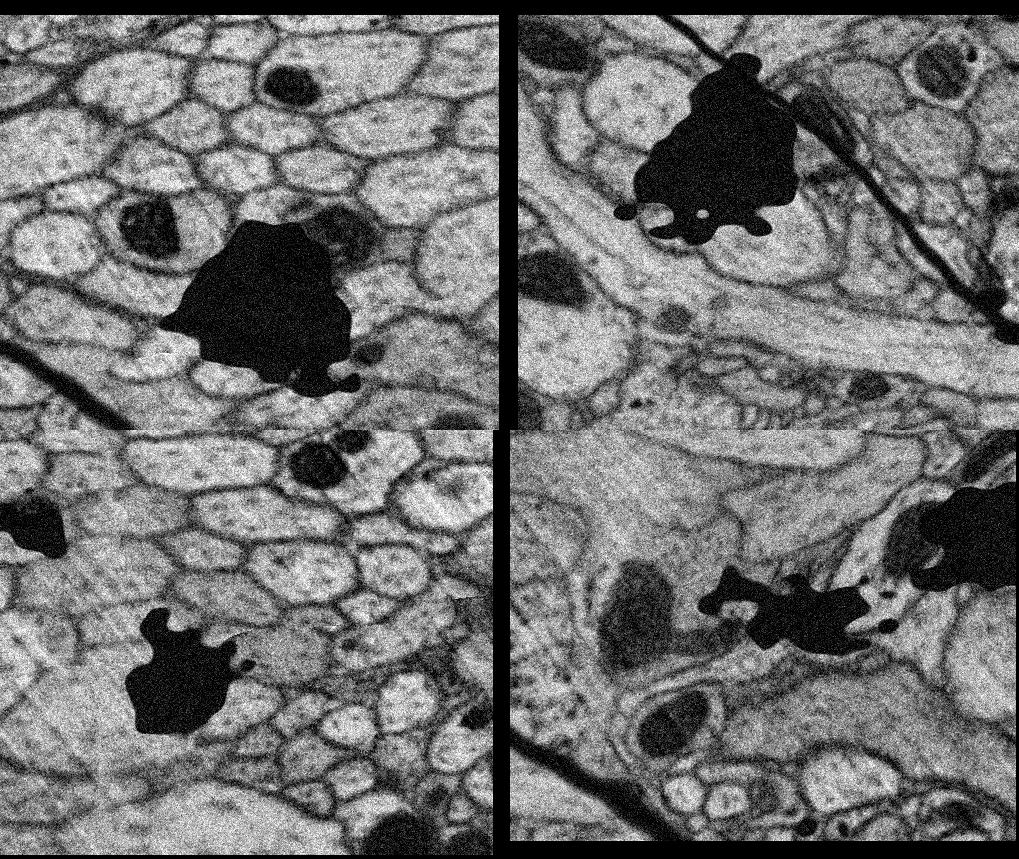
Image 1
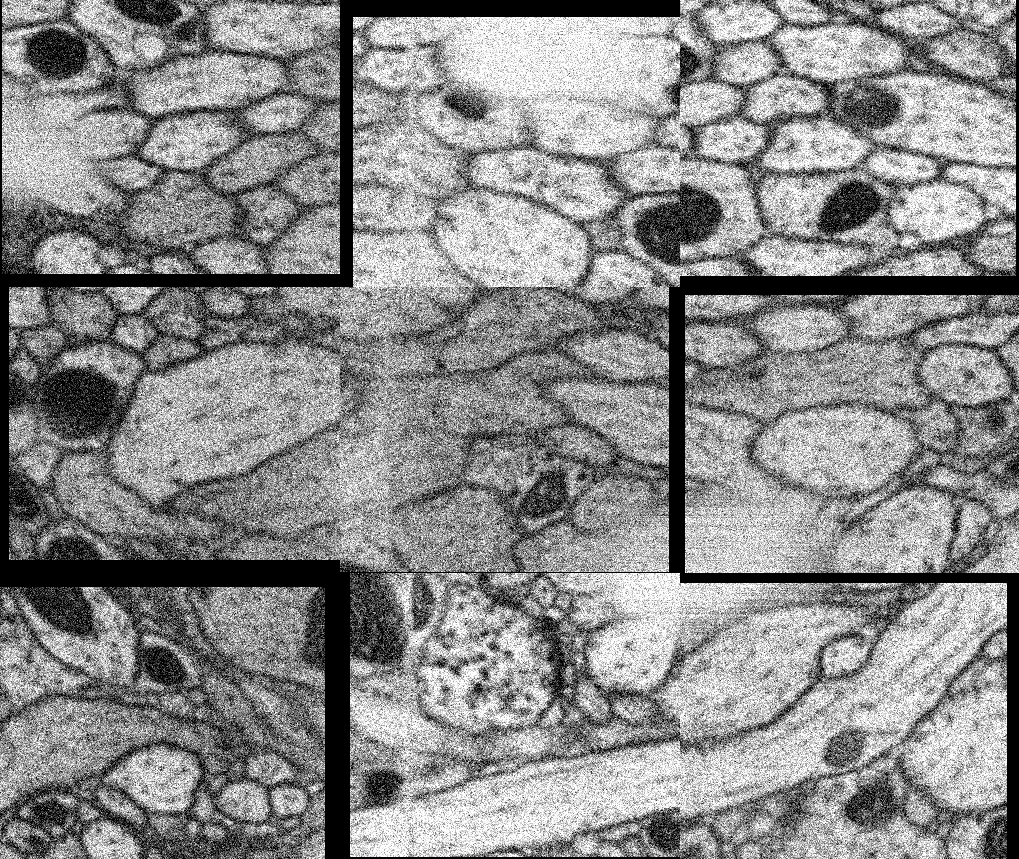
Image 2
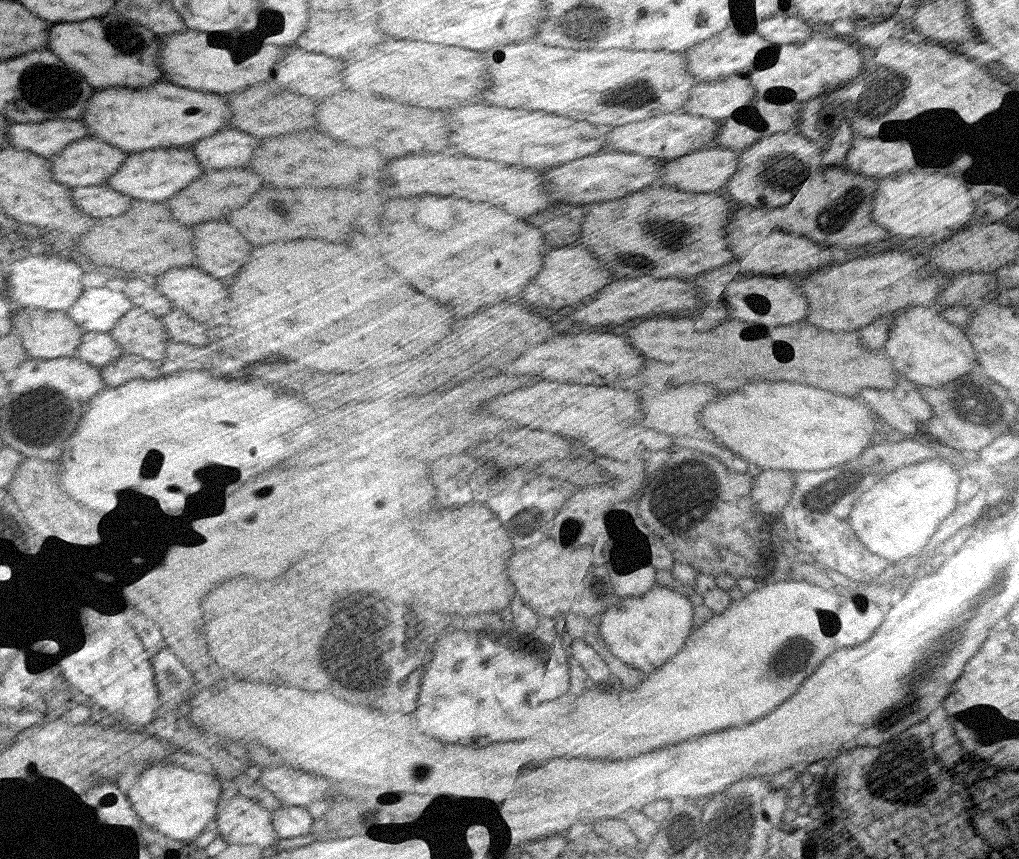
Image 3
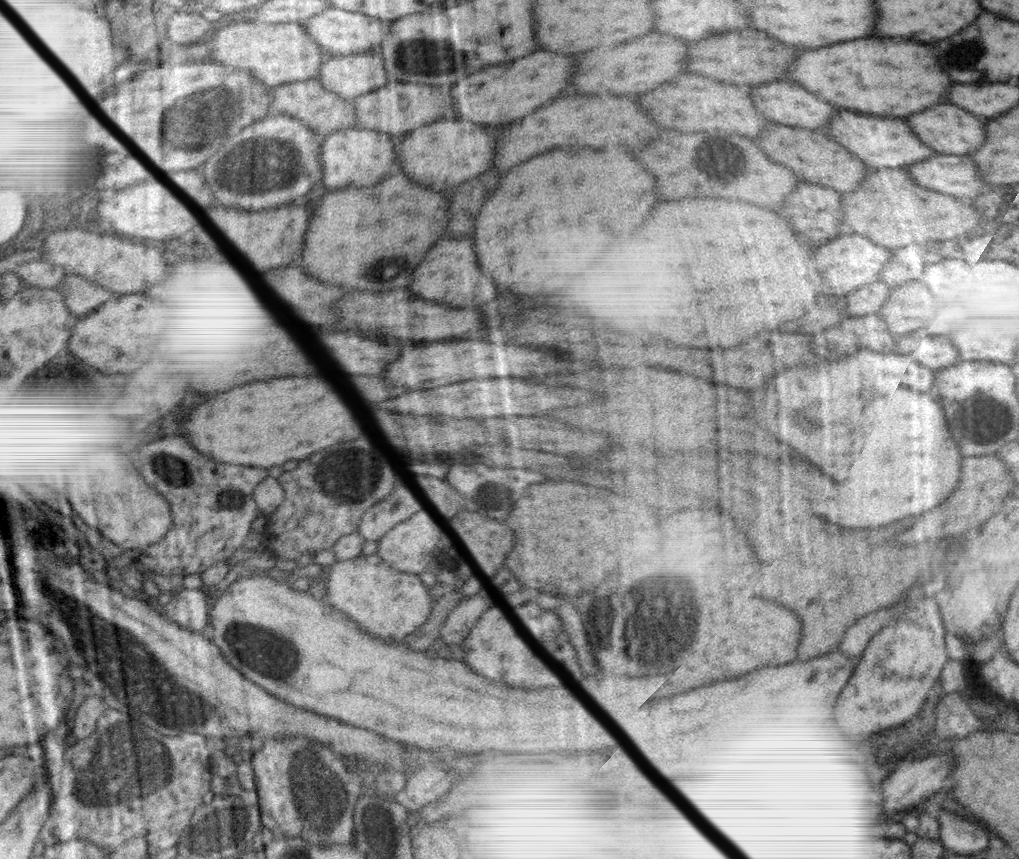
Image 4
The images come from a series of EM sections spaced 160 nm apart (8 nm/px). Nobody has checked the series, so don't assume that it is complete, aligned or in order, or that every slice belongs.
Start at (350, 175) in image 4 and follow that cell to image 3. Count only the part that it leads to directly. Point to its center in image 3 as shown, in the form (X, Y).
(708, 171)

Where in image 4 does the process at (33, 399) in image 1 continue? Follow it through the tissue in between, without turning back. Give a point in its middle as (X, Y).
(116, 337)

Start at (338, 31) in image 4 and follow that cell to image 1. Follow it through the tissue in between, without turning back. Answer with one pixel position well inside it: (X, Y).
(248, 43)

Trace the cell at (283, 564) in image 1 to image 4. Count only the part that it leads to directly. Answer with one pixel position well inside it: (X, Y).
(878, 142)

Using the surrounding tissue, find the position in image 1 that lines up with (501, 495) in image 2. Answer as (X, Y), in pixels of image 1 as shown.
(1000, 77)

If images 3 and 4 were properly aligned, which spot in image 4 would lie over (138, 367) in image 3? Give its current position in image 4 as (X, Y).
(897, 339)

